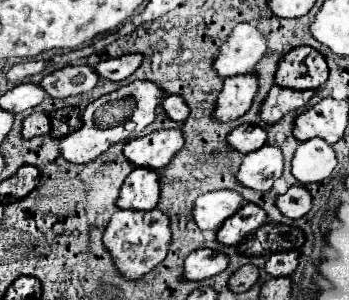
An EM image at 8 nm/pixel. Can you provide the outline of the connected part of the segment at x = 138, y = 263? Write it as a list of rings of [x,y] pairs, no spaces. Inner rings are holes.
[[[154,208],[154,210],[118,210],[104,232],[104,244],[114,258],[116,268],[130,280],[136,280],[150,272],[156,264],[160,264],[170,248],[172,232],[170,232],[170,218]]]

